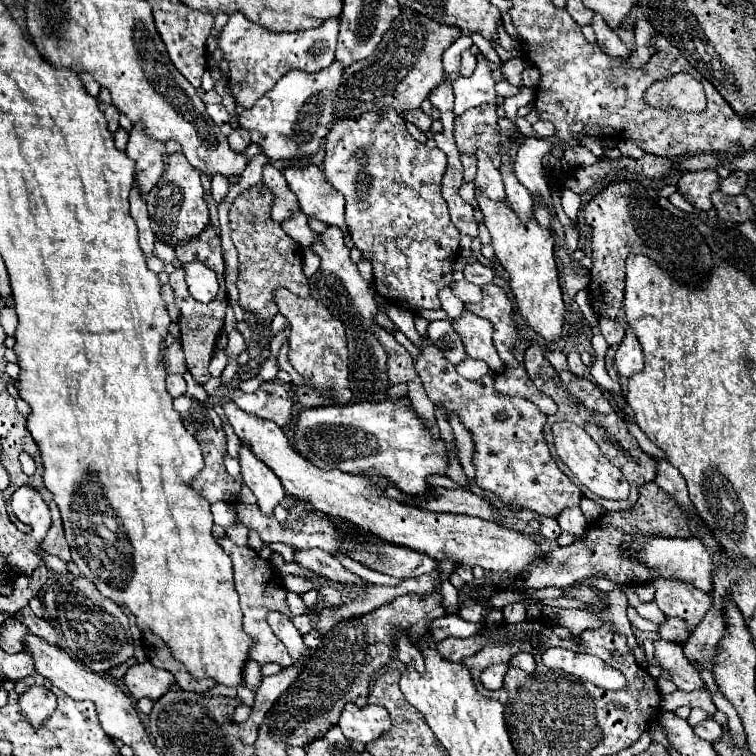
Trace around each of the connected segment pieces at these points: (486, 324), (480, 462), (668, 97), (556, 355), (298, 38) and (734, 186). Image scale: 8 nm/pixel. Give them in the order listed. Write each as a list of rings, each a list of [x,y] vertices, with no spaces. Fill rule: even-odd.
[[[464,311],[460,319],[452,321],[454,331],[460,335],[464,349],[468,353],[468,357],[472,359],[482,359],[488,363],[488,367],[492,369],[492,373],[502,373],[504,363],[498,357],[498,351],[492,343],[492,323],[470,313]]]
[[[430,341],[418,349],[418,359],[414,361],[416,373],[422,379],[428,399],[434,405],[442,405],[446,417],[456,413],[462,425],[470,431],[474,443],[472,465],[476,467],[476,483],[492,491],[504,505],[522,507],[544,517],[558,517],[566,507],[574,507],[582,499],[582,491],[558,469],[552,461],[542,427],[546,415],[538,411],[524,397],[502,395],[494,389],[494,379],[484,375],[478,381],[468,381],[460,377],[454,365],[444,357],[444,353]],[[496,411],[506,411],[506,421],[494,419]]]
[[[678,73],[656,81],[650,89],[646,89],[644,101],[650,107],[658,109],[674,107],[692,113],[702,113],[702,109],[706,109],[706,95],[702,83],[688,73]]]
[[[552,350],[546,353],[546,358],[557,371],[569,370],[567,365],[567,357],[560,350]]]
[[[242,13],[230,15],[226,27],[218,37],[218,47],[224,53],[224,59],[230,67],[228,87],[236,99],[236,103],[244,109],[250,109],[266,91],[274,87],[274,83],[286,75],[286,71],[300,69],[306,73],[318,73],[326,69],[334,61],[338,37],[338,21],[330,19],[320,29],[294,31],[294,33],[270,33],[248,21]]]
[[[734,171],[728,179],[720,179],[720,191],[726,195],[742,195],[748,177],[750,175],[744,171]]]

